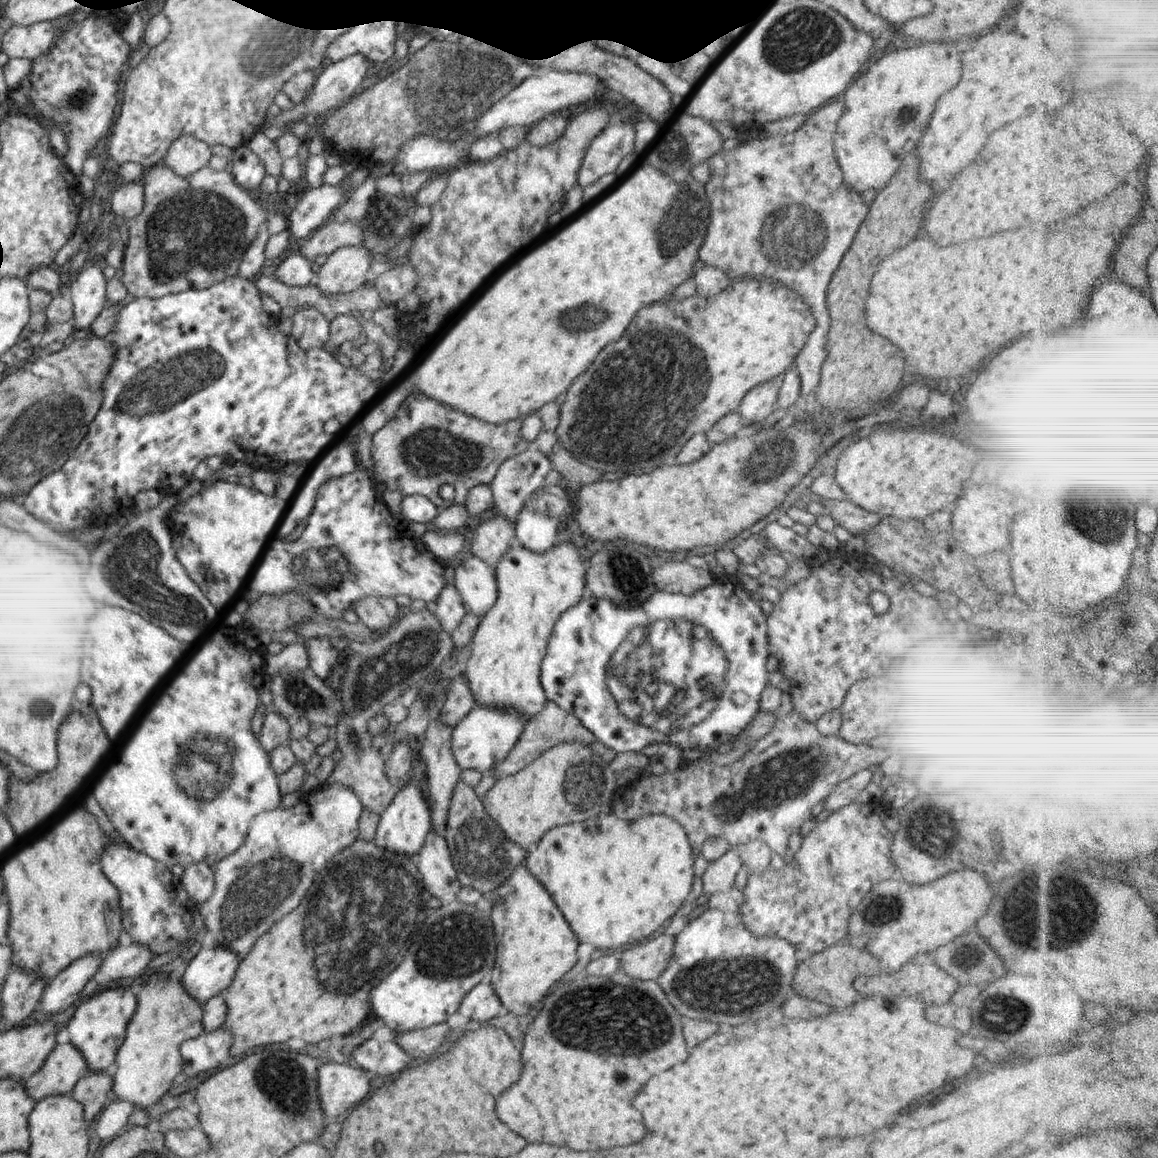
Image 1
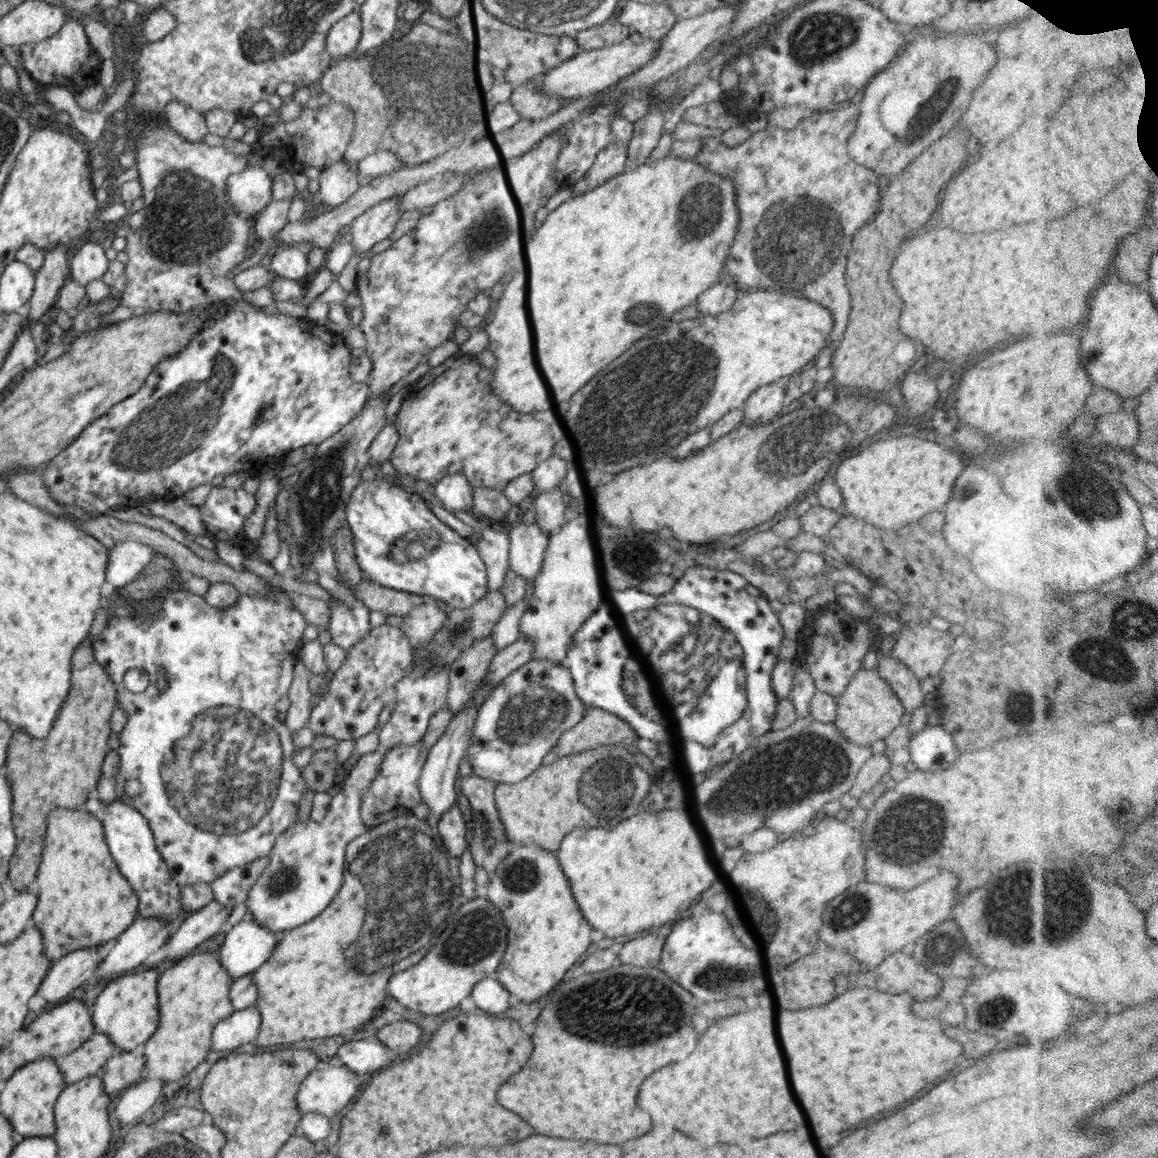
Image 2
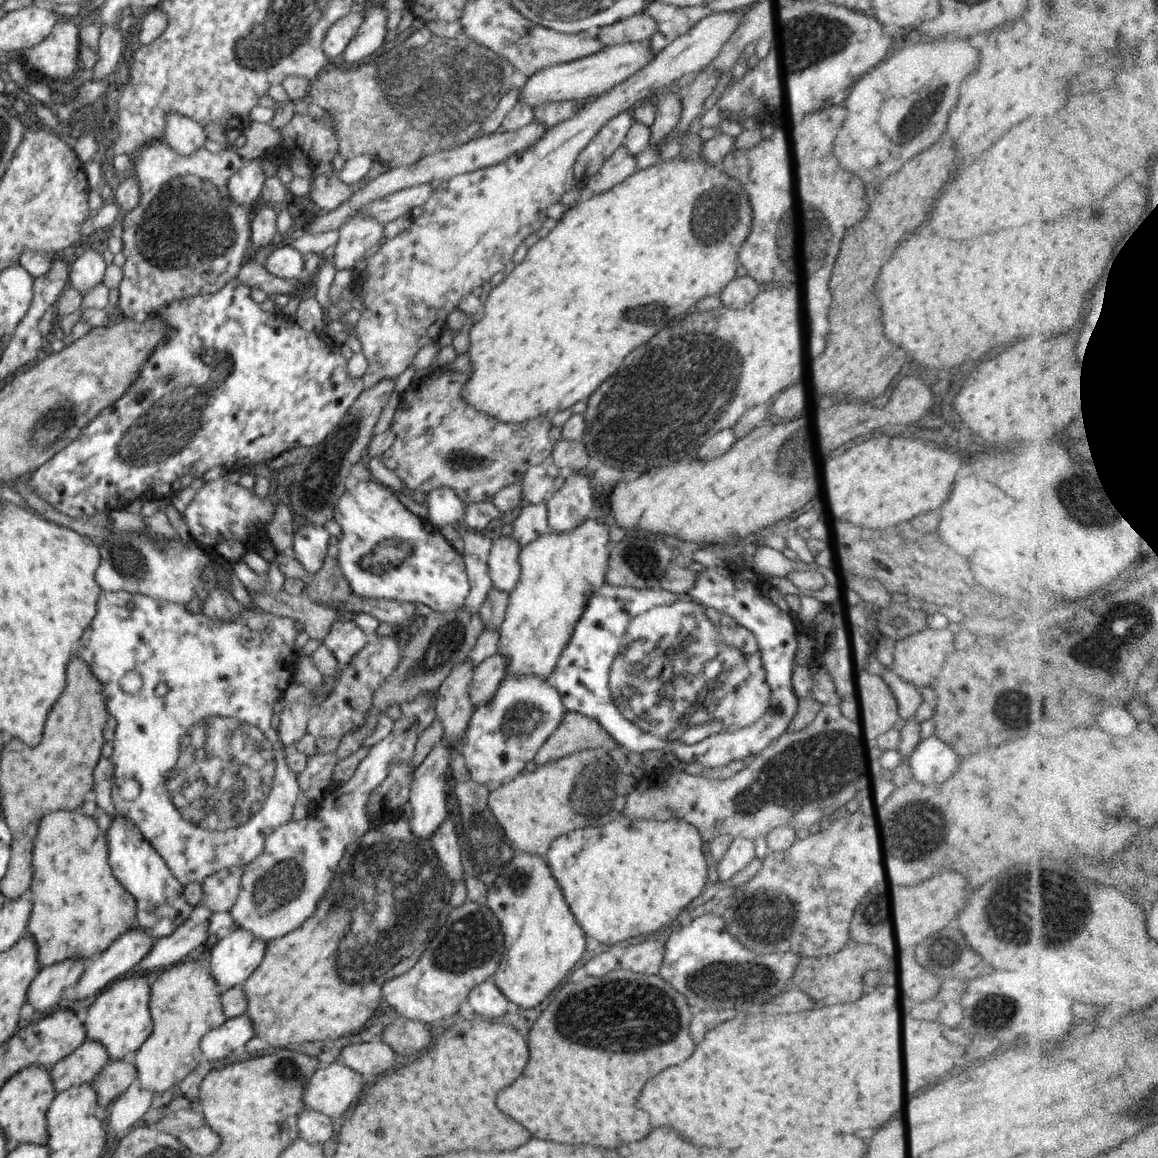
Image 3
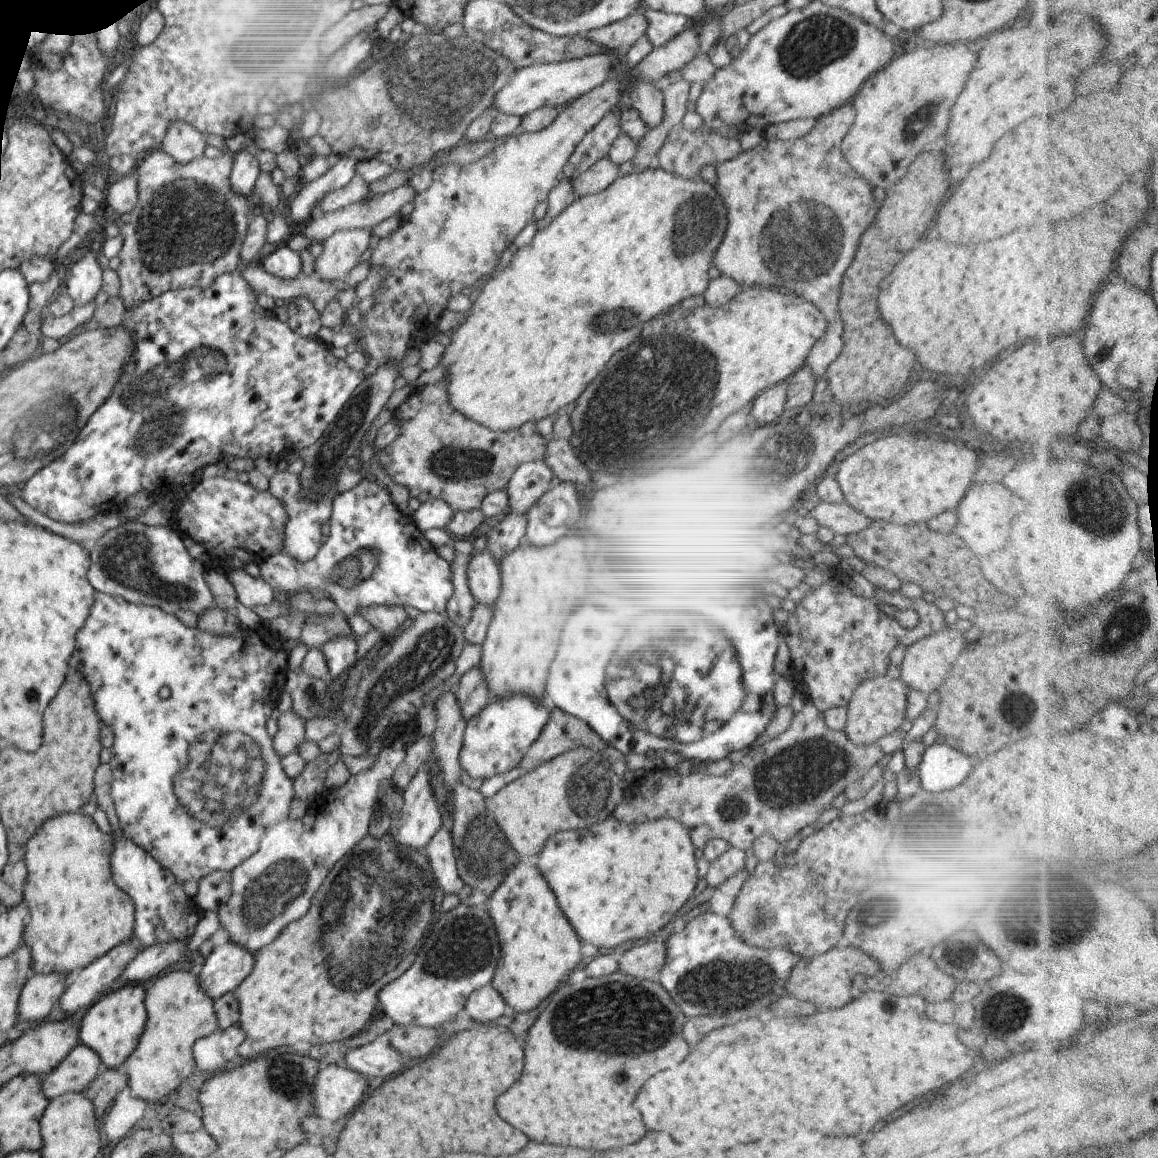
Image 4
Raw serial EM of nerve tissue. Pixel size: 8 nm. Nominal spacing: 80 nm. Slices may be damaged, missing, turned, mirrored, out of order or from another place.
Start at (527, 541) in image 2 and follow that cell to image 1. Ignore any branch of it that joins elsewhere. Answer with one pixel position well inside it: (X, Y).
(475, 581)

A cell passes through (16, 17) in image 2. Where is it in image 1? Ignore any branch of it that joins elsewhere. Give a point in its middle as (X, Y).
(31, 41)

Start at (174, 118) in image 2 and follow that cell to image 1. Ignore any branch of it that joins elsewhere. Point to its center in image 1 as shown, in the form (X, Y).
(187, 155)

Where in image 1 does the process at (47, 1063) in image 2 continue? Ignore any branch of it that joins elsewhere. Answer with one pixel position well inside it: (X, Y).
(0, 1115)

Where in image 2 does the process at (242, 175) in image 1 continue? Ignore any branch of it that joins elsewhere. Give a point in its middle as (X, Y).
(250, 192)

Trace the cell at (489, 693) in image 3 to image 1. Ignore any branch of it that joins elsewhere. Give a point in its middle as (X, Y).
(460, 703)

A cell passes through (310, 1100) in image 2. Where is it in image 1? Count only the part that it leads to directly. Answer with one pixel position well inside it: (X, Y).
(339, 1086)

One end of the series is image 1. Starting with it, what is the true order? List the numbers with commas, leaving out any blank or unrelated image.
1, 4, 3, 2

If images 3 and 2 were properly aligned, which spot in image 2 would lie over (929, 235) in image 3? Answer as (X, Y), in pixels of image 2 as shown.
(935, 235)

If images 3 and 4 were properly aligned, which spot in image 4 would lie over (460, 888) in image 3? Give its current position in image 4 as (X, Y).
(457, 888)

